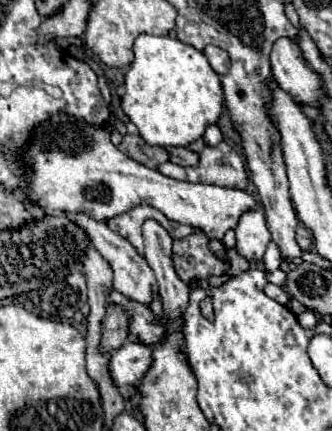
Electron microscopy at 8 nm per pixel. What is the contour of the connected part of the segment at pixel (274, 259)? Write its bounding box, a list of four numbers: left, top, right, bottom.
[263,242,281,274]

